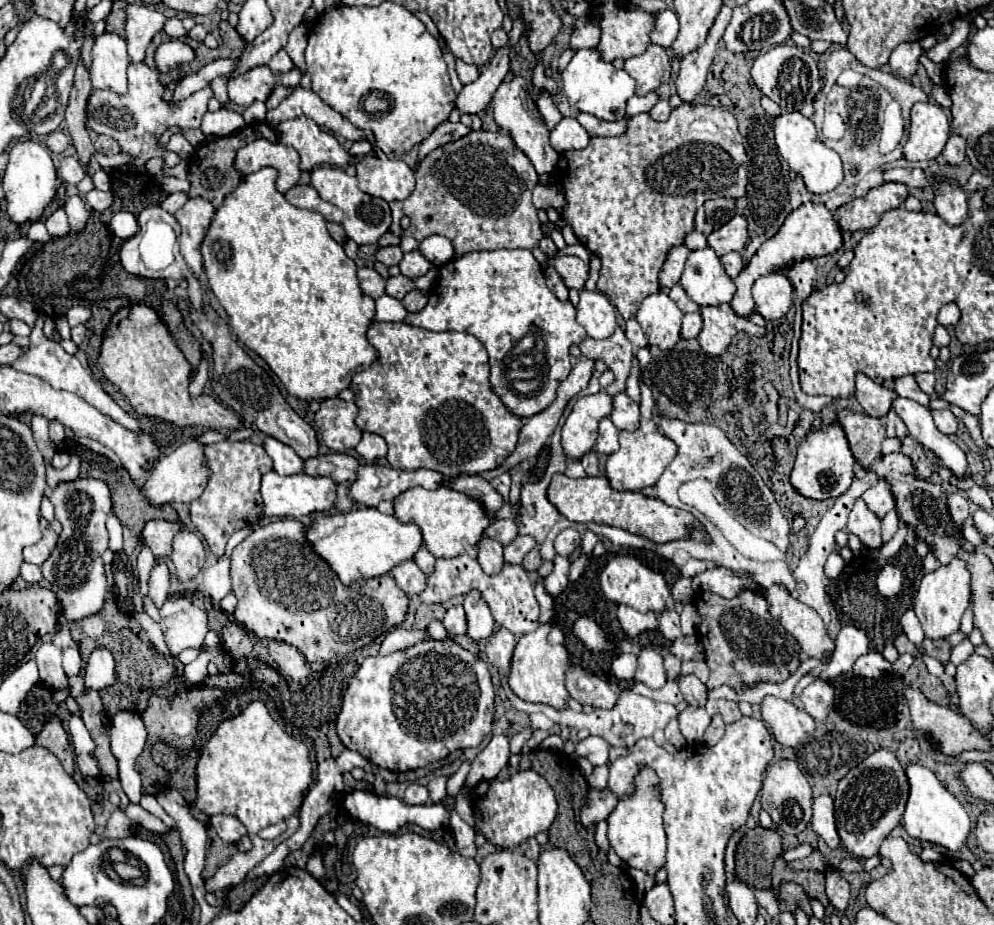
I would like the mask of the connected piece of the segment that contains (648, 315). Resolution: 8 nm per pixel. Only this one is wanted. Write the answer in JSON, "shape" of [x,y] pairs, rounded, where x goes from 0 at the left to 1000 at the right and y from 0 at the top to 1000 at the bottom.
{"shape":[[[662,316],[650,320],[644,329],[640,346],[644,348],[652,370],[664,378],[674,378],[684,368],[686,335],[672,322],[672,318]]]}

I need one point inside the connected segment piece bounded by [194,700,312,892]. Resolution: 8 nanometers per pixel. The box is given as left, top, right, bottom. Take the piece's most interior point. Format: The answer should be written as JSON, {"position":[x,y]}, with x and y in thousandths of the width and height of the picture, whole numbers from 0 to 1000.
{"position":[253,831]}

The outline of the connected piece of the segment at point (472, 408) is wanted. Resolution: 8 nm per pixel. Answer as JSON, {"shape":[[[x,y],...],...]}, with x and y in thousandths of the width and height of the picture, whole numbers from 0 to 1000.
{"shape":[[[374,348],[372,357],[370,357],[370,370],[380,378],[380,389],[372,398],[368,398],[366,402],[358,404],[356,411],[354,411],[352,419],[358,424],[358,437],[362,441],[358,458],[362,461],[364,467],[382,469],[388,476],[388,480],[390,480],[388,495],[396,506],[402,506],[402,508],[433,506],[433,508],[449,510],[449,515],[463,515],[463,512],[475,515],[475,512],[483,512],[483,510],[499,506],[519,484],[521,467],[525,465],[527,456],[521,454],[521,450],[513,450],[513,445],[509,445],[509,439],[501,432],[501,428],[497,428],[497,424],[493,424],[491,385],[489,385],[489,376],[485,374],[485,370],[481,365],[477,365],[473,361],[463,361],[463,359],[433,359],[433,357],[427,357],[427,355],[410,352],[406,348]]]}

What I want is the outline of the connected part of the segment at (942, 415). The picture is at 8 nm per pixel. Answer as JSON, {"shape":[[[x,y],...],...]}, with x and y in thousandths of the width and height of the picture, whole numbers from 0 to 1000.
{"shape":[[[938,443],[938,450],[940,450],[940,456],[946,467],[950,467],[954,471],[964,467],[964,454],[956,443]]]}

